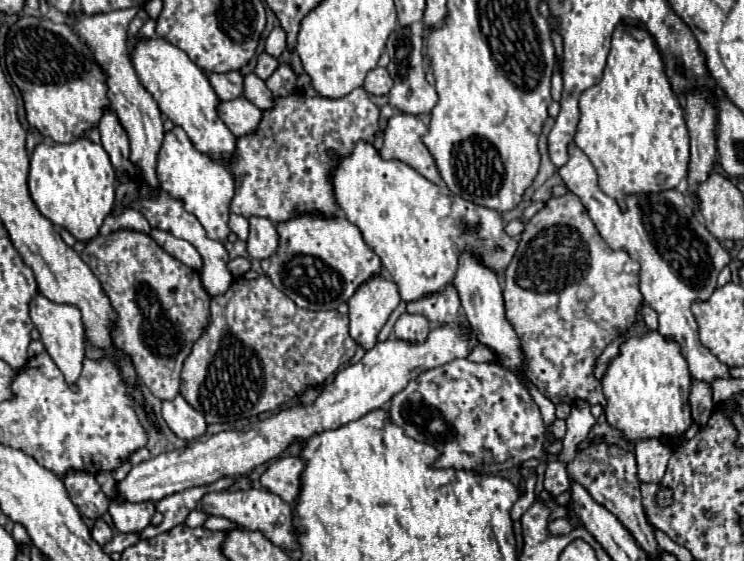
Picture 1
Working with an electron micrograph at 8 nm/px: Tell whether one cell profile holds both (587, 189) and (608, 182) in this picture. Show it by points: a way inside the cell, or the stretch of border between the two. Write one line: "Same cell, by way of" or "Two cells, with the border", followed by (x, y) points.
Two cells, with the border (580, 150), (587, 155), (587, 158), (590, 158), (591, 164), (595, 167), (599, 188), (607, 196), (616, 199), (621, 205)

